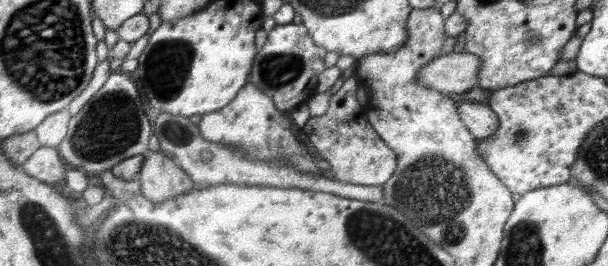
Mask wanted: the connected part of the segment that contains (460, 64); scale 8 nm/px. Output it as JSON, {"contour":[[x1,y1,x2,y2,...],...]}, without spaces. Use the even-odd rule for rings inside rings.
{"contour":[[453,52,446,56,439,55,417,72,417,84,429,86,441,93,466,93,478,86,480,59,467,52]]}

